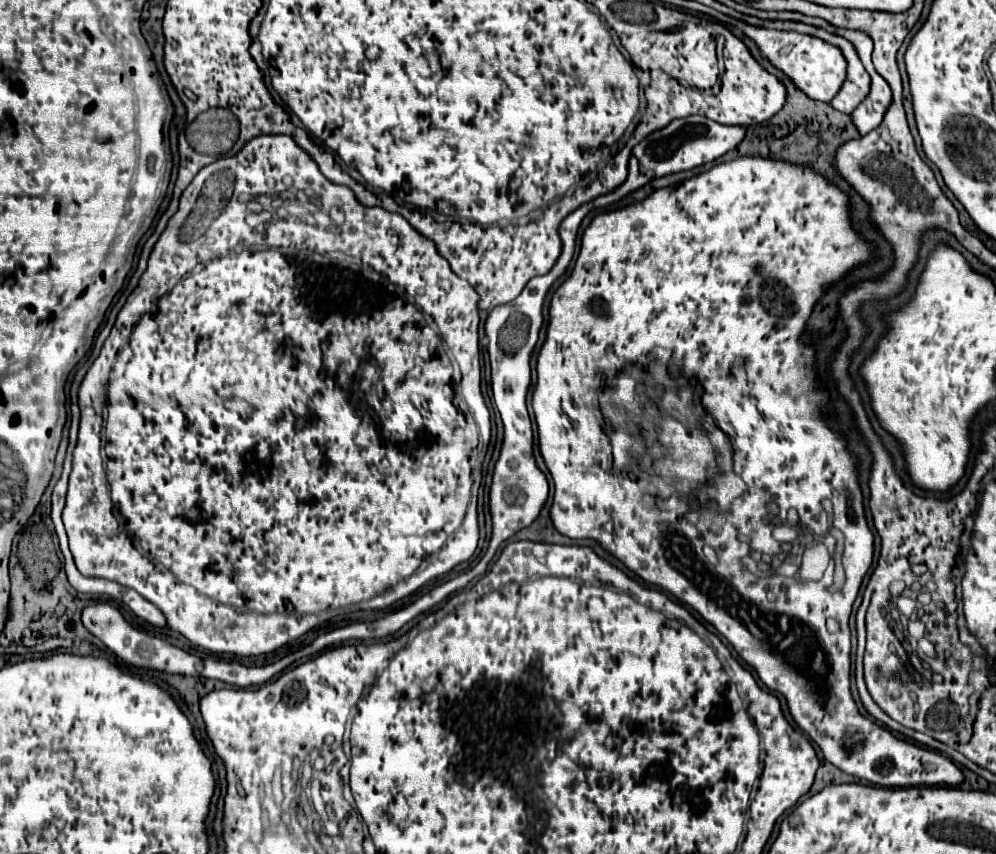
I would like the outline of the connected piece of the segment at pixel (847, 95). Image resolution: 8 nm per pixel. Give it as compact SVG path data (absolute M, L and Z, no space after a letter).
M807 24L807 28L799 30L799 32L819 36L819 38L823 38L823 36L831 38L831 42L841 48L841 52L843 52L843 56L845 56L845 60L849 64L847 80L845 80L843 88L839 90L839 94L831 100L831 106L835 110L843 112L843 114L851 114L855 110L855 106L859 106L859 102L863 102L863 98L867 98L867 94L871 90L871 78L869 78L865 66L861 64L855 46L847 38L843 38L839 34L833 34L833 32L827 32L827 30L823 32L823 28L819 32L811 32L811 30L813 30L813 26Z

